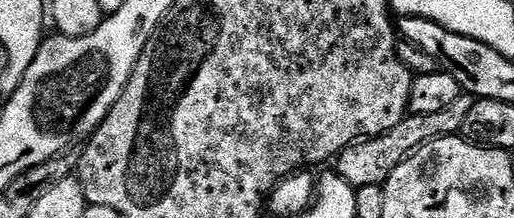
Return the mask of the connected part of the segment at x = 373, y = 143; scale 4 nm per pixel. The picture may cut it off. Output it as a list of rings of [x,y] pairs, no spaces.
[[[463,93],[459,97],[459,101],[452,103],[448,109],[442,109],[440,113],[408,114],[403,122],[395,125],[395,129],[382,135],[366,137],[352,143],[349,147],[344,147],[335,160],[336,174],[341,175],[343,181],[347,181],[355,189],[358,187],[381,187],[391,177],[393,170],[403,160],[409,158],[413,152],[418,151],[424,143],[456,136],[474,101],[474,96]]]

